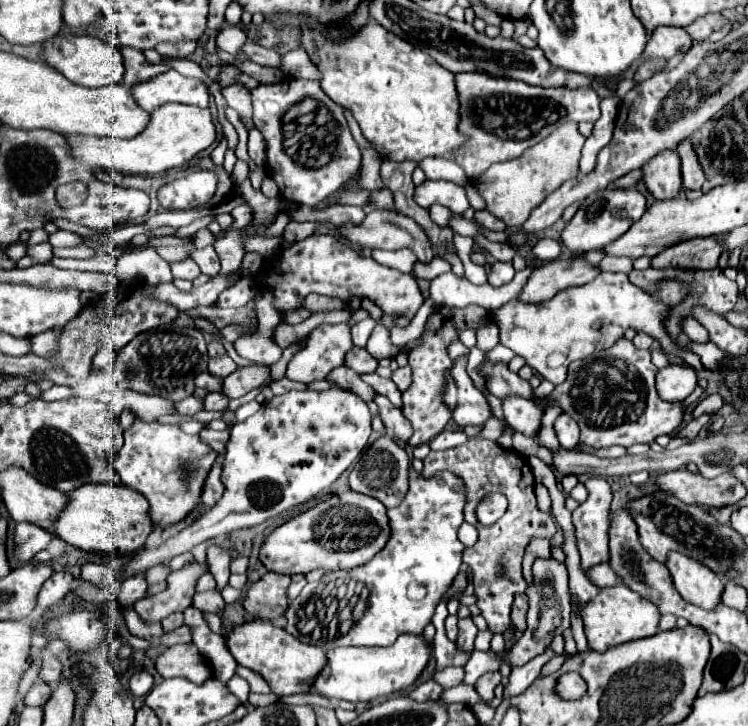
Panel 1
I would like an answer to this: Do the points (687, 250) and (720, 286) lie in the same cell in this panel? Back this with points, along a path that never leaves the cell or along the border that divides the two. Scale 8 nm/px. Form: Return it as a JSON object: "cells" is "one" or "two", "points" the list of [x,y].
{"cells":"two","points":[[650,268],[663,270],[672,267],[674,269],[681,269],[687,271],[710,270],[717,267]]}

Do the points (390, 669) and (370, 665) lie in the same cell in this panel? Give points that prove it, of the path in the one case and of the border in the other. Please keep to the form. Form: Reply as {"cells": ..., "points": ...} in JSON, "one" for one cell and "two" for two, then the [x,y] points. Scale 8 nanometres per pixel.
{"cells":"one","points":[[381,662]]}

